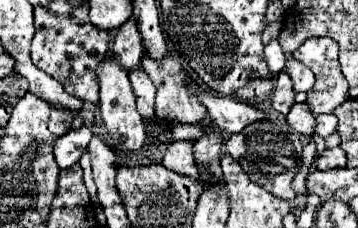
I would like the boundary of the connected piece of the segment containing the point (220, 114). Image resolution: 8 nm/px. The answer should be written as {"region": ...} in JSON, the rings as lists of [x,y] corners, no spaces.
{"region":[[[194,84],[194,88],[196,88],[202,104],[208,108],[212,124],[216,124],[226,134],[238,134],[248,124],[268,118],[262,110],[258,110],[258,108],[246,104],[246,102],[240,102],[240,100],[234,100],[234,98],[212,96],[212,94],[204,92],[202,88],[198,88],[196,84]]]}

